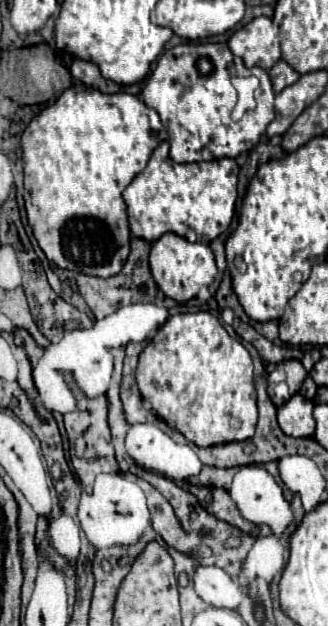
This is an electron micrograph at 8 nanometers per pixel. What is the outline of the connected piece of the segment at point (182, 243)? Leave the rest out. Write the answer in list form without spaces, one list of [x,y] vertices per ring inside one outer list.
[[[172,232],[164,234],[158,242],[152,244],[150,270],[152,270],[152,276],[158,284],[158,288],[168,298],[174,298],[178,302],[186,302],[186,300],[194,298],[200,292],[200,288],[210,286],[214,282],[216,274],[218,274],[214,254],[212,254],[208,244],[188,242],[186,238],[182,238],[178,234],[172,234]]]

